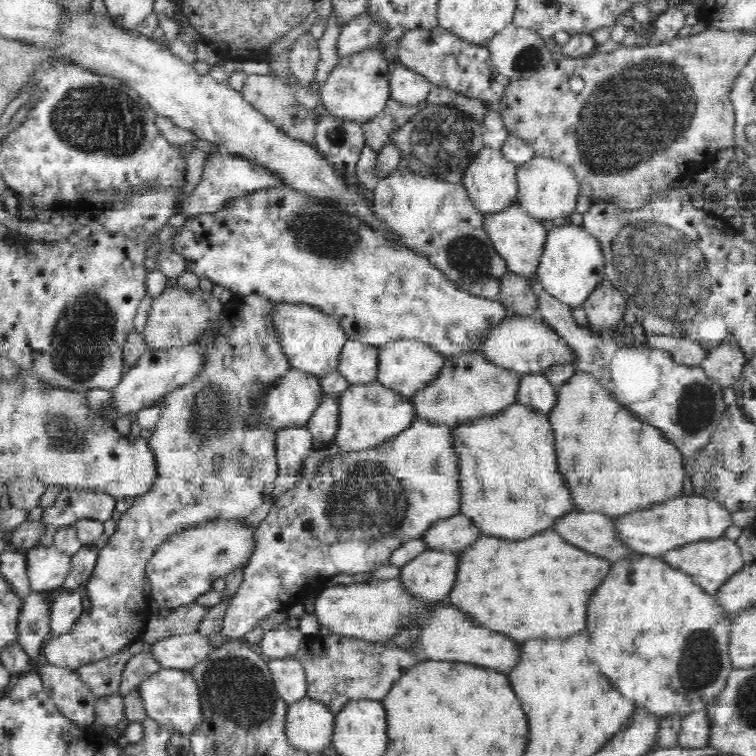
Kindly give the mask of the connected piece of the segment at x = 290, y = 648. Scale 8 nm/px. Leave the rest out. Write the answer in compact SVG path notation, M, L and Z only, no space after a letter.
M291 622L266 631L257 648L268 660L294 657L306 637L296 623Z

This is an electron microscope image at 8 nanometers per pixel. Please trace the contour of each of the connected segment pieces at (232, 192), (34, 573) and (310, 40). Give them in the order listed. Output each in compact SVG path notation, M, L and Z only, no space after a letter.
M219 152L218 155L213 154L205 162L199 185L193 190L189 198L183 200L184 203L179 210L176 210L176 213L187 212L194 217L199 214L214 214L222 210L227 202L230 202L233 198L247 195L255 190L274 188L284 184L285 178L275 170L262 167L258 162L241 160L239 156L228 156Z
M38 545L27 552L27 573L30 589L34 592L58 588L70 570L71 555L56 547Z
M309 32L297 38L289 56L290 74L297 87L310 88L316 84L316 70L320 62L318 41Z

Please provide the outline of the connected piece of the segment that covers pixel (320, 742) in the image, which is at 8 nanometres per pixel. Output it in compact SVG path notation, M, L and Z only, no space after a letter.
M304 697L289 703L286 734L291 745L298 750L315 754L332 742L336 712L332 712L321 700Z

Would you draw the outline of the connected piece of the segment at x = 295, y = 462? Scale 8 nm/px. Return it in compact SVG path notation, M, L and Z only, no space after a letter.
M292 426L278 431L275 453L278 456L278 472L302 473L305 460L315 451L314 439L307 426Z

